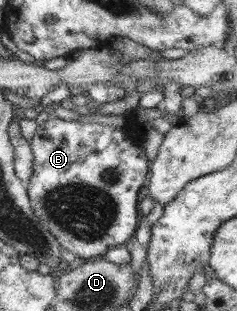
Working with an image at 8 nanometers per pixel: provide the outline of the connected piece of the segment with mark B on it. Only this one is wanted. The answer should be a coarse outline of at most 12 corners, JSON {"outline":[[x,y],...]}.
{"outline":[[50,116],[30,207],[86,261],[138,228],[140,124]]}

